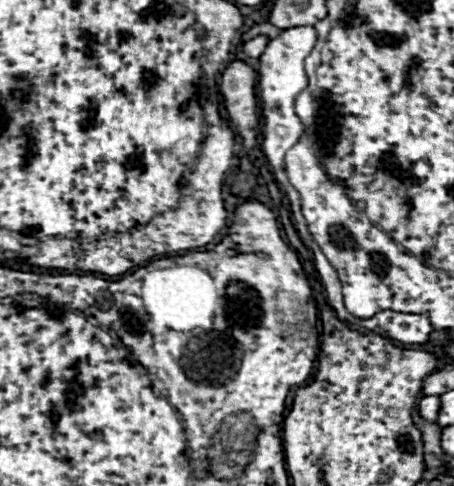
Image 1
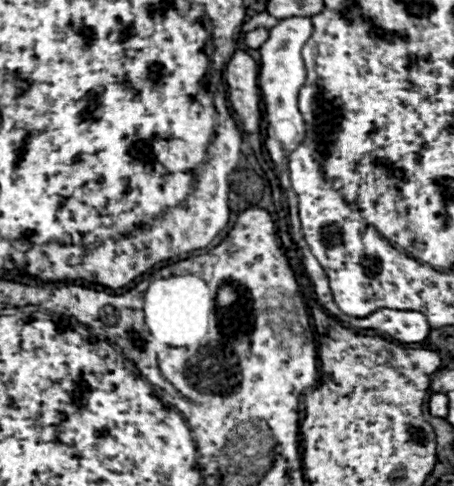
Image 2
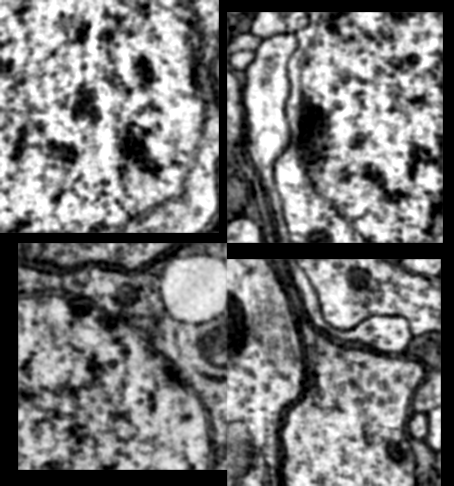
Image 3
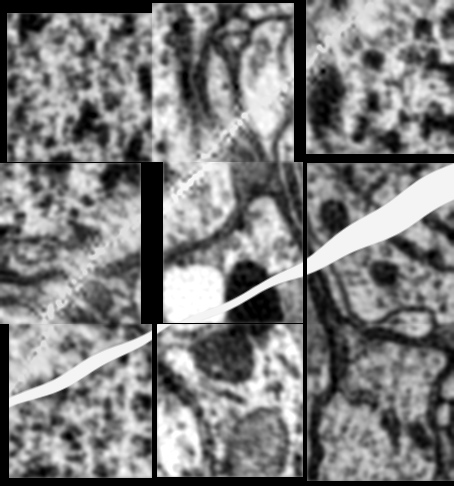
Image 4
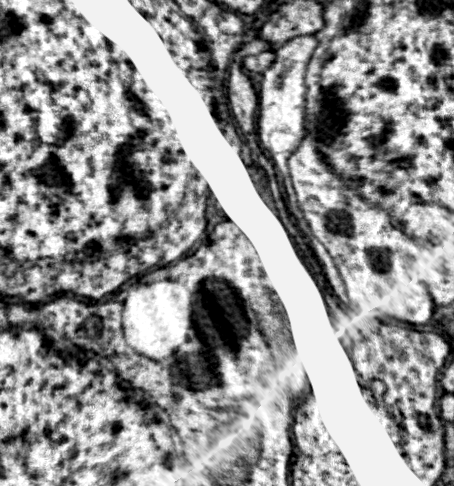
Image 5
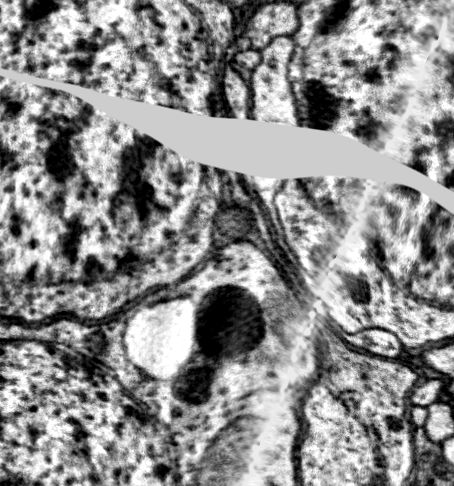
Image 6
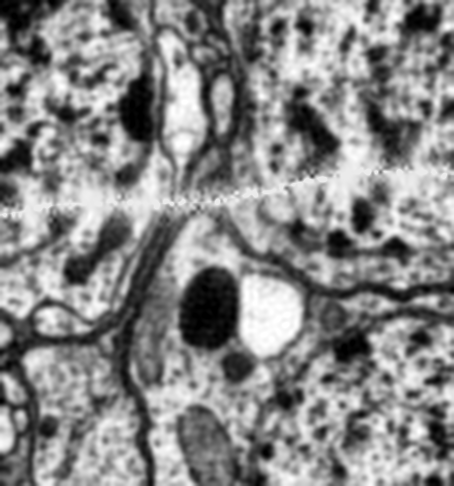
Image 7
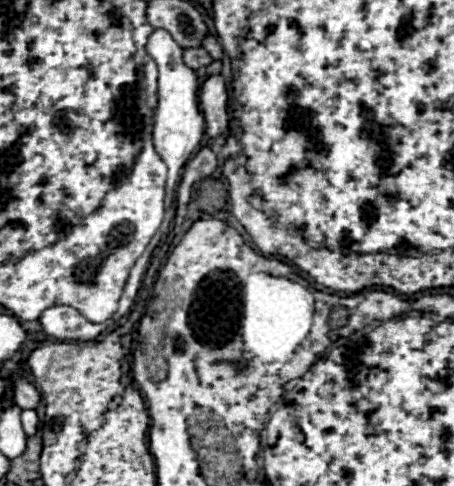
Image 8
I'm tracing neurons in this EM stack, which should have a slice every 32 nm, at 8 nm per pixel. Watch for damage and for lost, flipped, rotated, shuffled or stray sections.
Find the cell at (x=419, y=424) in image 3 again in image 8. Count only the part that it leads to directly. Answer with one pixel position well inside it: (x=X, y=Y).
(x=29, y=419)

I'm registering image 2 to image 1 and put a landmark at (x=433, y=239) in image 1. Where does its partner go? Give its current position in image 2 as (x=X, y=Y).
(x=422, y=233)

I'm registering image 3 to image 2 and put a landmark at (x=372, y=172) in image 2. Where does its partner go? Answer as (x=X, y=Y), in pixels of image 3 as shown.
(x=362, y=183)

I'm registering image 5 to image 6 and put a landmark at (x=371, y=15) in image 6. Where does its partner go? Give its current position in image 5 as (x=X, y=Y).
(x=387, y=26)

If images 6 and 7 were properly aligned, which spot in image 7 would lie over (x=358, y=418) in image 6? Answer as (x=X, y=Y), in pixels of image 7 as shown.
(x=85, y=424)

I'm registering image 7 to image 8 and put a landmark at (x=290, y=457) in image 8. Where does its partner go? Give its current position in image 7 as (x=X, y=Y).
(x=283, y=457)

